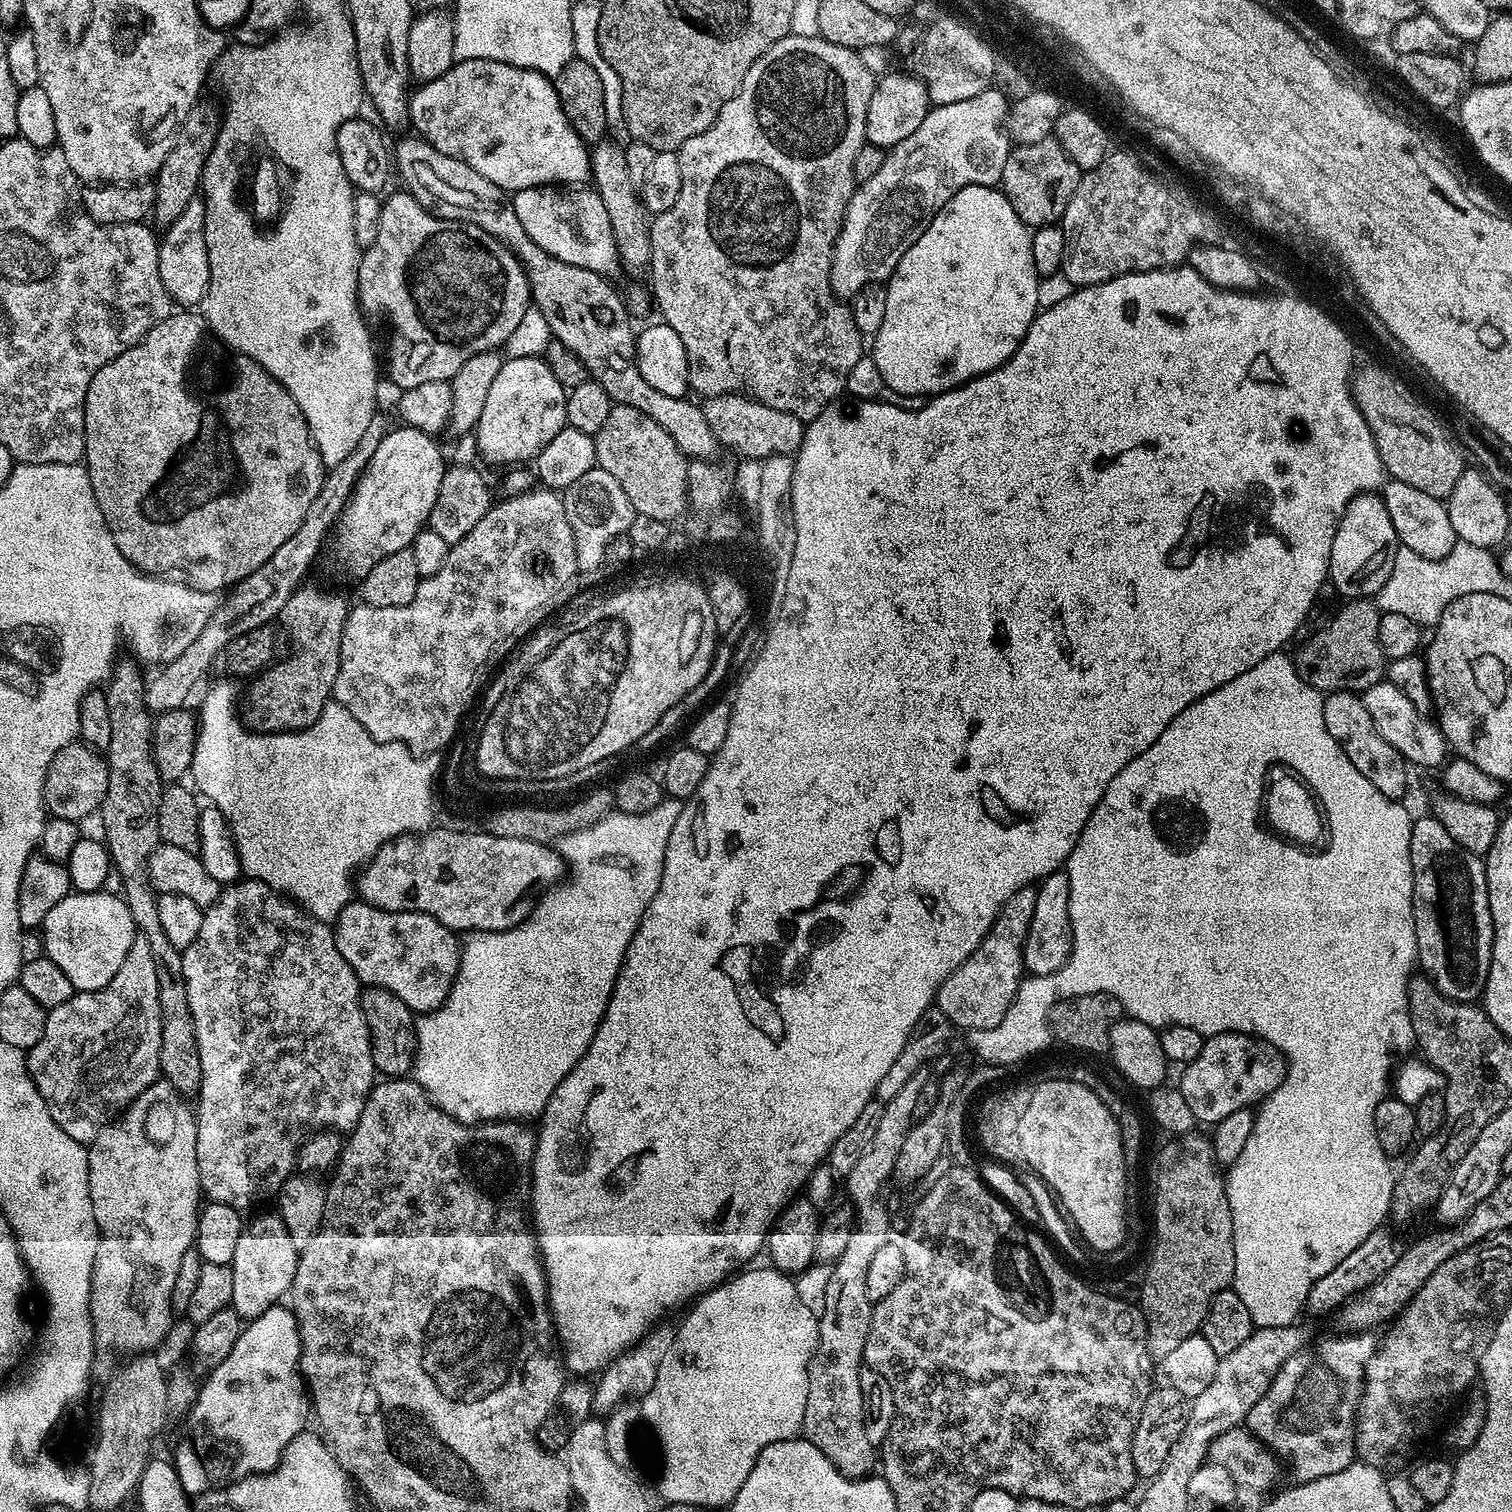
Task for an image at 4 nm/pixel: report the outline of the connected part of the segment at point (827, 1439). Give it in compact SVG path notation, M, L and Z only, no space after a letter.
M914 1079L894 1098L883 1105L884 1113L880 1116L880 1122L874 1126L872 1142L866 1154L862 1156L858 1166L846 1174L848 1180L847 1199L855 1205L855 1212L858 1215L858 1229L852 1232L845 1253L840 1256L835 1263L836 1270L831 1273L830 1280L833 1285L840 1284L840 1289L836 1293L831 1293L825 1313L820 1317L820 1346L816 1349L816 1354L808 1366L808 1397L806 1398L806 1414L804 1415L804 1427L802 1429L803 1439L808 1440L830 1462L839 1470L841 1474L850 1480L859 1480L867 1477L872 1467L877 1467L878 1452L866 1438L864 1429L864 1399L862 1398L862 1382L860 1381L860 1369L865 1367L864 1347L870 1334L870 1324L872 1322L872 1310L874 1302L867 1294L866 1276L870 1270L870 1262L874 1259L874 1254L878 1251L878 1246L889 1243L888 1236L888 1212L884 1209L884 1204L880 1201L880 1191L884 1188L884 1183L893 1179L895 1163L898 1154L901 1153L902 1144L906 1141L907 1134L912 1130L914 1121L914 1102L917 1101L921 1081Z

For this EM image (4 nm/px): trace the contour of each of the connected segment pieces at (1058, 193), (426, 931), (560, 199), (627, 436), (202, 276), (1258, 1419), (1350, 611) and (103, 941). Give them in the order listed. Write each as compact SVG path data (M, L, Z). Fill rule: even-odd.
M1054 138L1019 145L1009 151L1006 166L1002 166L999 187L1004 197L1014 206L1014 214L1022 218L1029 229L1046 228L1063 221L1070 198L1080 185L1080 167L1062 150Z
M350 902L337 914L334 931L338 950L342 954L342 958L346 958L346 962L350 962L361 985L385 988L398 994L398 998L402 998L402 1002L406 1002L406 1006L411 1008L413 1013L427 1014L440 1007L444 999L448 997L452 983L456 981L456 975L460 969L461 941L451 928L442 926L442 922L438 922L426 914L387 912L363 902Z
M543 184L513 193L511 201L526 234L552 257L593 270L603 277L617 270L618 253L610 214L595 189L586 186L566 189L561 185Z
M613 404L606 422L594 436L596 463L606 474L618 478L618 486L626 490L636 515L675 521L688 504L689 457L674 442L674 438L654 418L634 410L634 406Z
M197 198L182 210L182 214L167 227L168 232L159 241L158 250L158 274L162 274L162 286L166 286L166 294L172 301L180 306L196 306L203 301L208 292L208 283L210 282L210 258L206 250L206 218L204 217L203 199Z
M1324 1340L1317 1348L1309 1347L1294 1354L1278 1370L1272 1384L1258 1398L1254 1410L1250 1410L1246 1427L1253 1436L1259 1438L1281 1461L1288 1463L1293 1481L1305 1484L1338 1470L1346 1470L1357 1459L1354 1425L1356 1408L1360 1405L1360 1393L1364 1387L1364 1369L1352 1368L1352 1360L1344 1348L1339 1348L1332 1340Z
M1356 598L1345 604L1348 605L1325 628L1318 629L1294 652L1294 663L1300 671L1300 677L1325 694L1363 694L1386 676L1386 657L1378 642L1378 622L1382 615L1380 609L1368 598Z
M107 890L94 892L72 892L62 902L54 906L44 919L42 931L44 931L44 952L50 959L58 963L65 971L75 991L97 992L104 989L114 974L121 969L130 946L133 945L138 933L133 915L130 914L129 906L121 895L110 894Z

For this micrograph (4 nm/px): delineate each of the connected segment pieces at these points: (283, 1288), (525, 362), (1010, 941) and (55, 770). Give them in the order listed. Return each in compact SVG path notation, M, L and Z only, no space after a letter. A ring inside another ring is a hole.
M276 1212L247 1223L230 1265L234 1278L231 1305L241 1319L250 1322L261 1318L281 1301L279 1299L283 1295L285 1297L291 1291L300 1253L292 1237L291 1229Z
M541 357L505 359L494 377L494 383L490 385L490 395L486 397L482 418L478 418L476 423L474 439L481 458L488 464L503 466L520 466L535 461L542 446L546 446L546 442L550 442L550 438L554 438L554 434L558 434L567 425L568 395L558 378L554 378L554 370L550 370L548 363Z
M1029 886L1018 890L996 915L992 929L986 934L984 941L970 954L970 958L940 988L934 1001L935 1007L950 1018L957 1029L968 1028L969 1033L990 1030L1006 1018L1014 998L1018 994L1018 986L1026 976L1024 959L1024 943L1030 930L1030 922L1034 918L1036 905L1036 888Z
M84 742L67 744L50 762L44 783L44 803L55 818L66 818L77 822L92 811L99 809L108 789L108 761L96 748Z

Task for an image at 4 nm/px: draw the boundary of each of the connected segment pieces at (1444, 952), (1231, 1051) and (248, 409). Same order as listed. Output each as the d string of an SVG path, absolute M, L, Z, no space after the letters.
M1425 814L1412 822L1410 866L1419 967L1428 971L1427 979L1448 1000L1479 1001L1492 961L1492 915L1484 860L1454 842L1435 816Z
M1223 1032L1204 1041L1202 1054L1183 1065L1178 1089L1197 1121L1225 1120L1230 1112L1256 1106L1284 1078L1286 1065L1273 1044L1241 1032Z
M176 310L171 316L158 322L134 346L130 346L118 358L106 362L94 378L90 378L90 390L86 390L84 403L84 454L83 463L88 469L90 486L94 486L94 494L98 506L108 524L110 534L118 546L118 550L135 568L145 574L176 574L181 572L183 583L197 592L213 594L219 588L227 589L244 580L286 538L300 526L310 510L314 498L322 490L326 465L319 449L312 440L308 423L298 402L258 361L234 350L234 358L222 358L216 354L216 343L220 337L208 327L208 320L196 310Z

